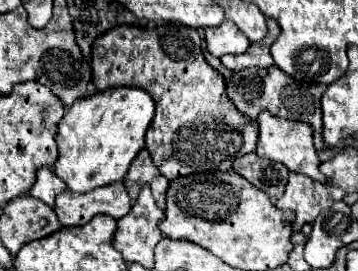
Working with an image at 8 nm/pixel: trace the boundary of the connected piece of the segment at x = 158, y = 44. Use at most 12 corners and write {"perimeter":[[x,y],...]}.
{"perimeter":[[115,26],[97,90],[135,86],[165,178],[227,172],[257,122],[225,94],[197,30]]}

